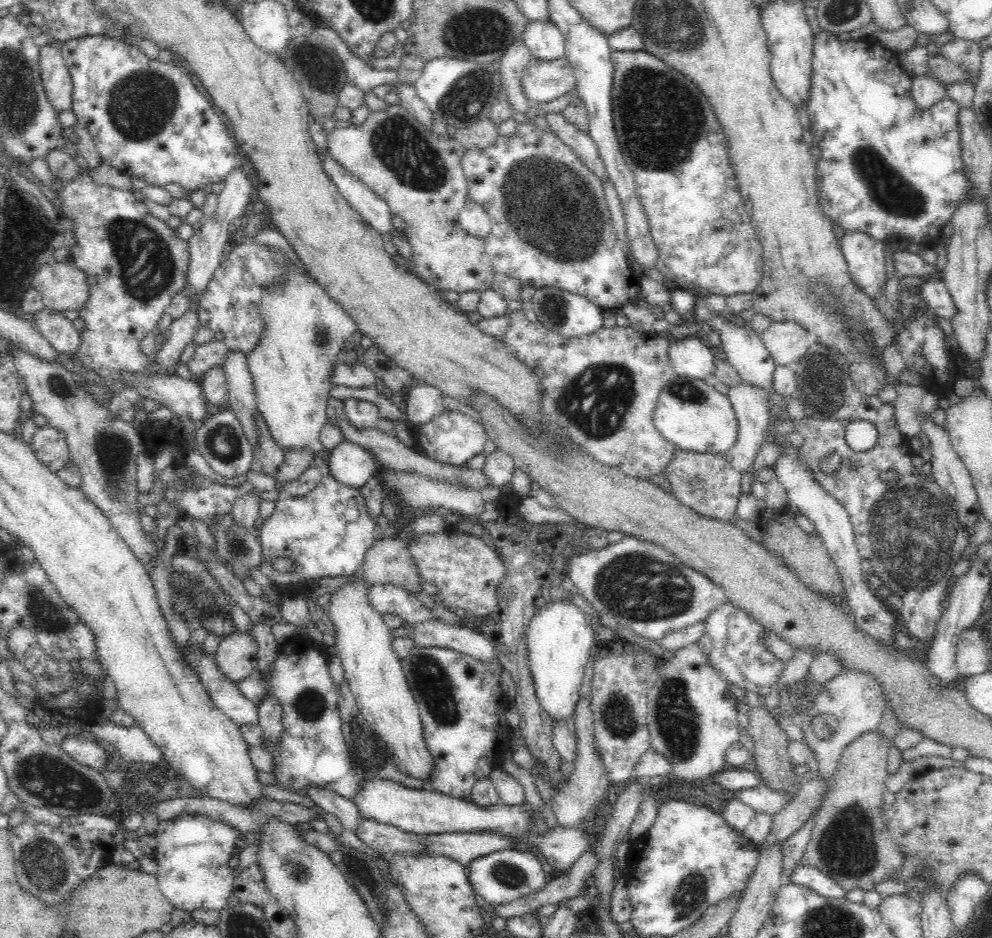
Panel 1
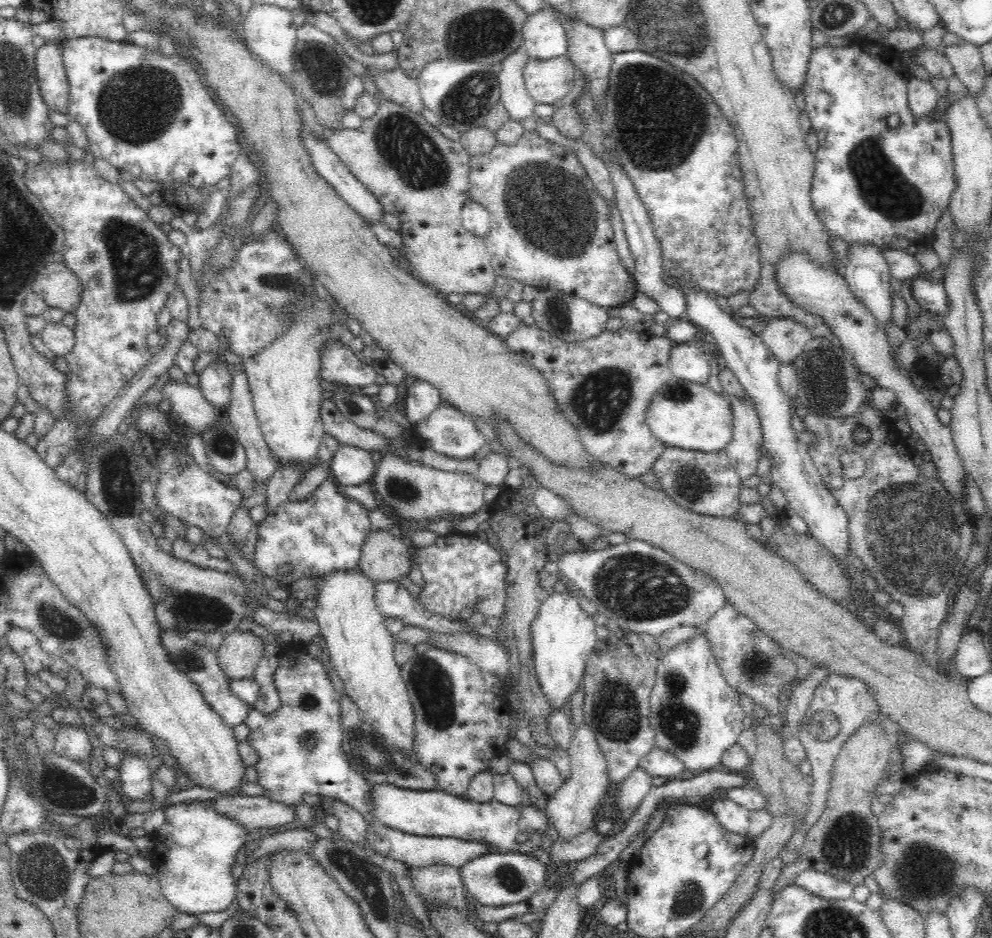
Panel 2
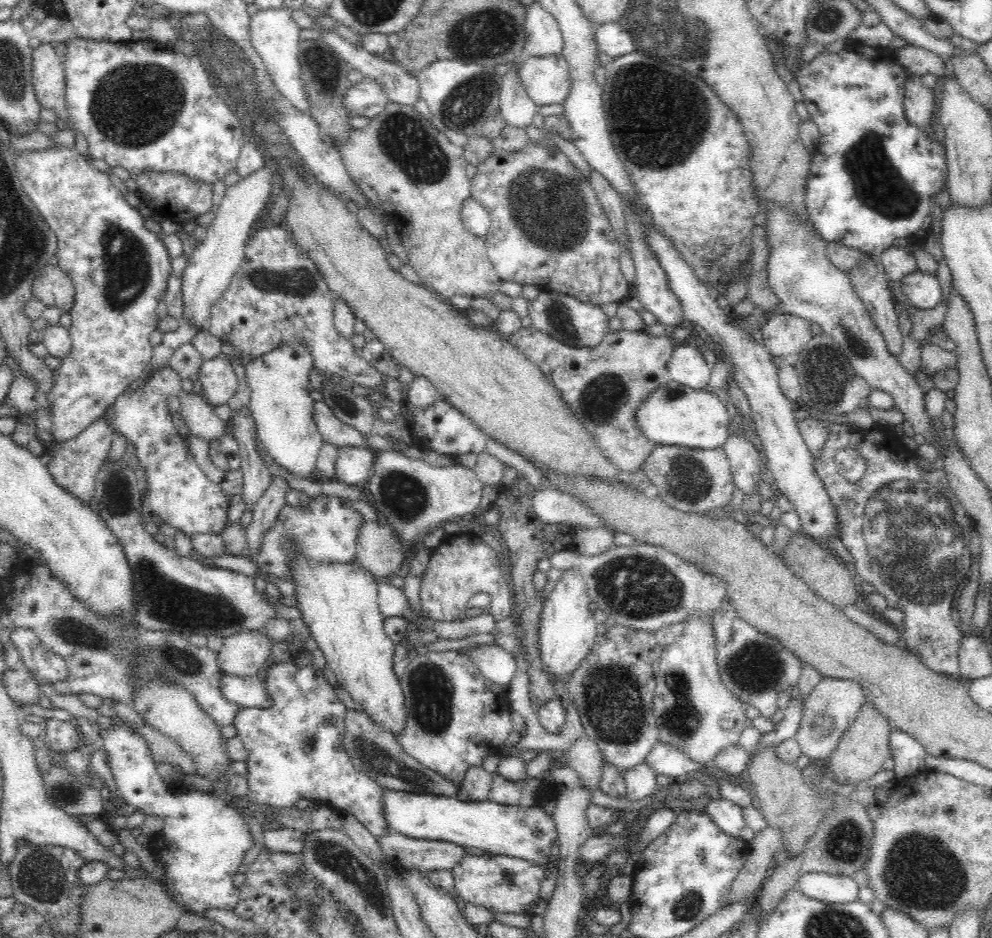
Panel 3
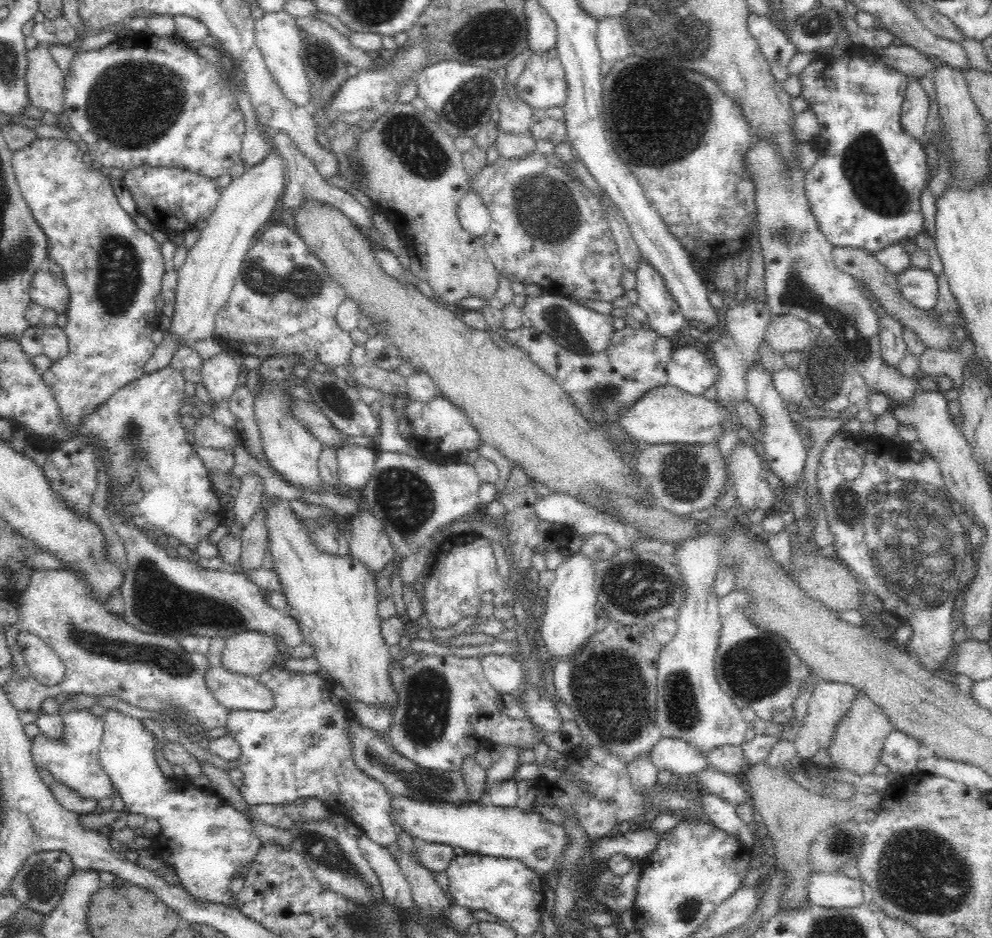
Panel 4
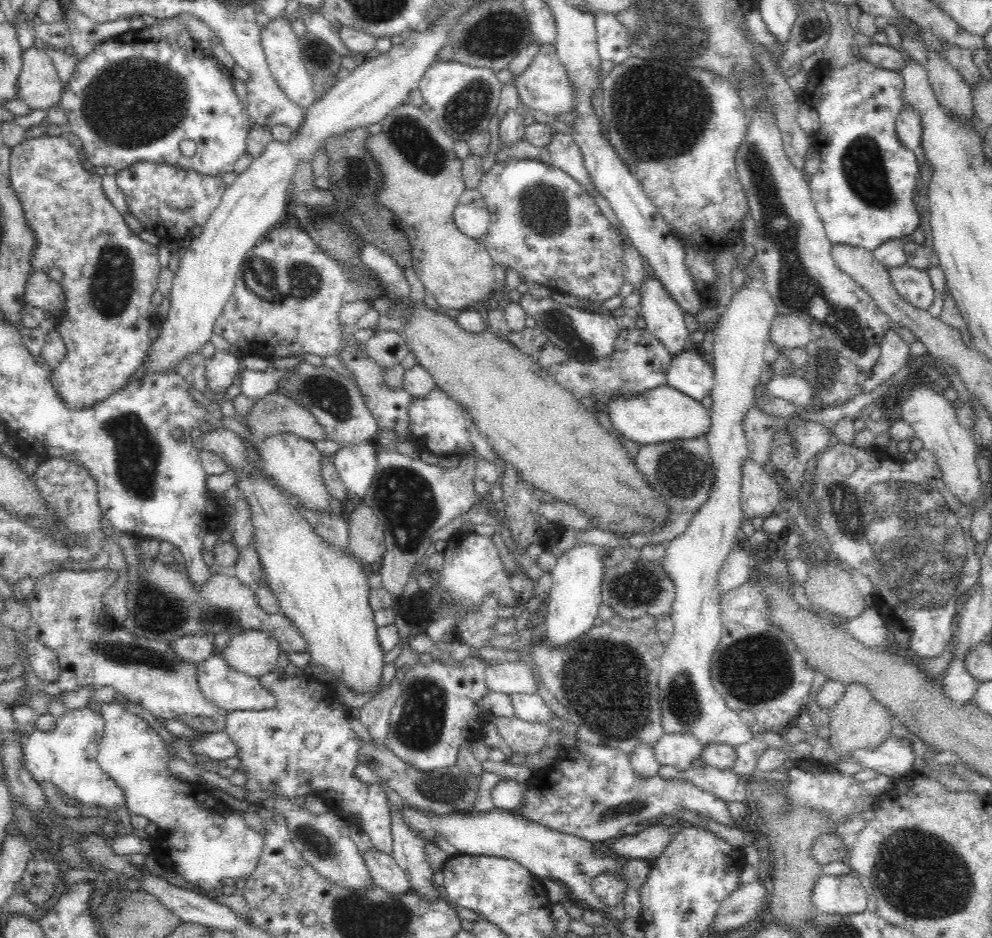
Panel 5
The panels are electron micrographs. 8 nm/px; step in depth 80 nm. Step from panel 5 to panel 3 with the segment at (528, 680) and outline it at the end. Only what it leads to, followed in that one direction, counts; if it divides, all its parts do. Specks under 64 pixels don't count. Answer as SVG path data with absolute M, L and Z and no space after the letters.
M499 644L480 645L469 657L478 665L490 682L507 689L517 671L515 656Z

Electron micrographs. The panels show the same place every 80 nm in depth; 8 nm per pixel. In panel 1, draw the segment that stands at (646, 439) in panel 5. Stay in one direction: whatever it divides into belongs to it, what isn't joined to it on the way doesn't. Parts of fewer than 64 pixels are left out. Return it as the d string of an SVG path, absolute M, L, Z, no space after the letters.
M678 377L665 384L656 400L652 423L660 435L678 449L725 454L736 442L738 421L727 395L714 389L708 380Z

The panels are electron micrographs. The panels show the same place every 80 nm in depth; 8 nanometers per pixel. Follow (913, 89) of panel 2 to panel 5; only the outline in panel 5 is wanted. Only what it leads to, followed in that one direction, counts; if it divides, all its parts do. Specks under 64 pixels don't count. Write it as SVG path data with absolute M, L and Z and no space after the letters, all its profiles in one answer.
M904 107L897 116L894 131L901 146L914 152L914 157L918 158L918 166L922 166L924 154L921 148L921 129L918 111Z

